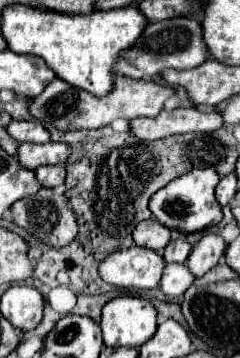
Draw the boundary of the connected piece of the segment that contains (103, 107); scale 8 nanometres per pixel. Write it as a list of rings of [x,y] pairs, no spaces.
[[[120,76],[116,78],[116,88],[112,90],[112,94],[98,98],[98,96],[92,96],[90,92],[84,92],[82,88],[76,88],[60,78],[54,78],[40,96],[32,98],[30,114],[42,124],[48,124],[48,126],[54,124],[58,130],[64,130],[64,132],[66,130],[92,130],[92,128],[108,126],[116,118],[126,118],[126,120],[134,120],[142,116],[154,118],[162,112],[164,102],[170,96],[174,96],[174,88],[158,84],[154,80],[134,80],[134,78]]]

